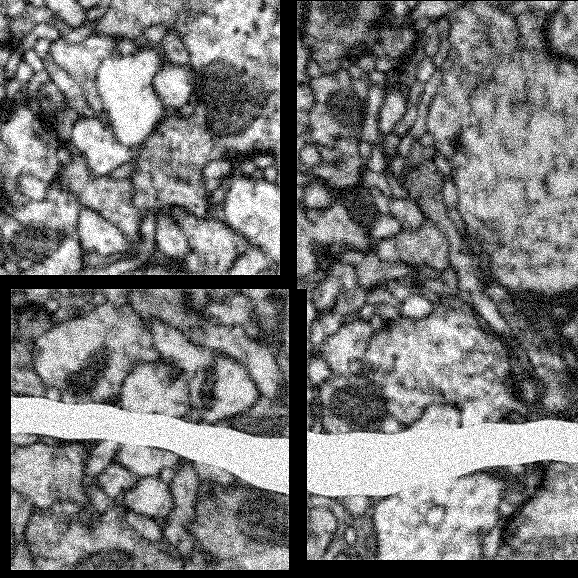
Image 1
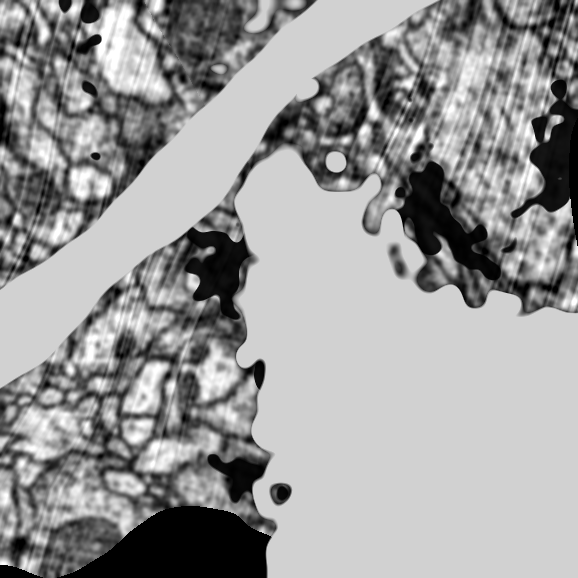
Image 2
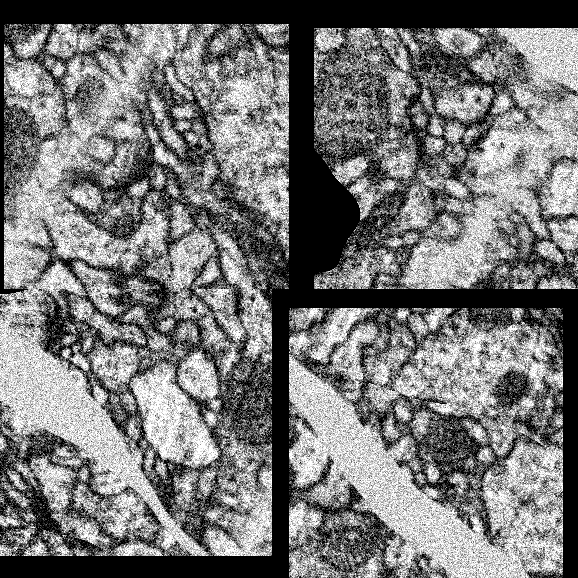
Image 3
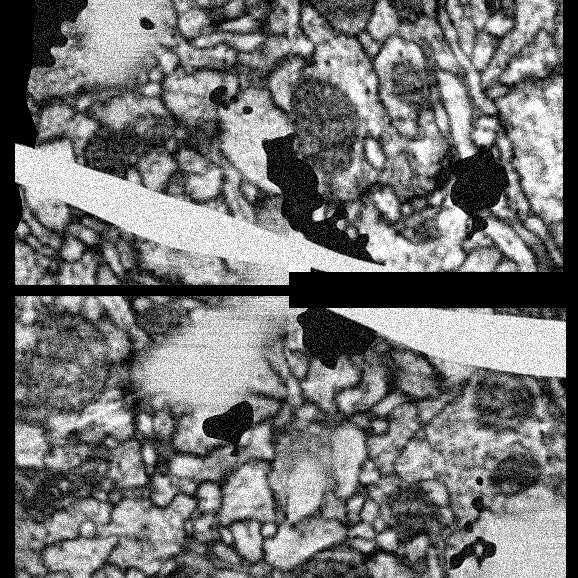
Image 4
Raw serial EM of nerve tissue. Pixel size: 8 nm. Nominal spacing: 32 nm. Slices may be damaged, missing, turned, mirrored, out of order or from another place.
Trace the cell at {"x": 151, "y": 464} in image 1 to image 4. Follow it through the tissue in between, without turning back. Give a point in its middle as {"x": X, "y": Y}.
{"x": 249, "y": 541}

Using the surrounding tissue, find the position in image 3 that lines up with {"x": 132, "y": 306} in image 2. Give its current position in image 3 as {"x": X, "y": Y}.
{"x": 519, "y": 127}

